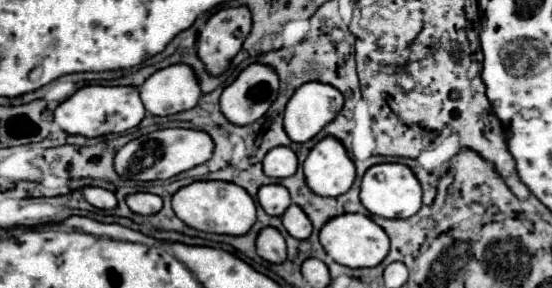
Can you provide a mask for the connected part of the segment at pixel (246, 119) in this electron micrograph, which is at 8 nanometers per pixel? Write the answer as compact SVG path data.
M249 65L227 89L221 93L221 113L233 125L249 125L265 115L269 105L277 99L279 77L267 67Z

